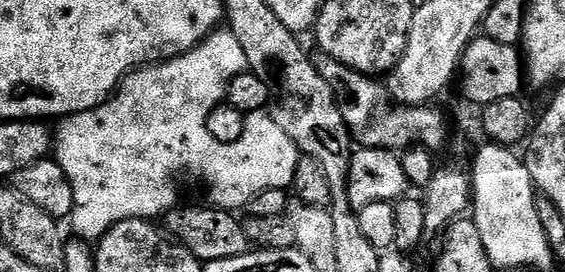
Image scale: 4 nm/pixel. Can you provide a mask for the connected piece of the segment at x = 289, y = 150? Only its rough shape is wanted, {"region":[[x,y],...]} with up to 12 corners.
{"region":[[216,28],[66,115],[53,158],[98,243],[176,209],[175,178],[239,212],[294,187],[299,149],[221,144],[248,69]]}

